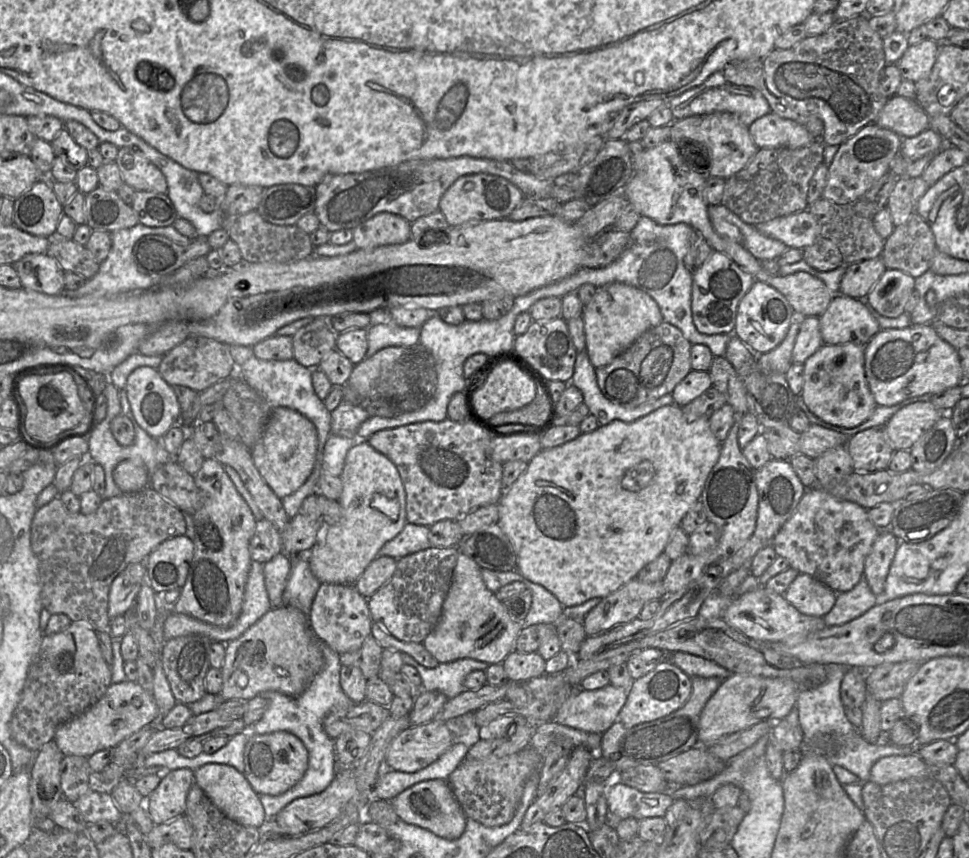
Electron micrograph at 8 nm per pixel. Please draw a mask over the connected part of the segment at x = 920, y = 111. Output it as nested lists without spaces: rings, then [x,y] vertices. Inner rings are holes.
[[[890,97],[875,123],[902,138],[913,137],[930,127],[930,117],[915,98]]]

